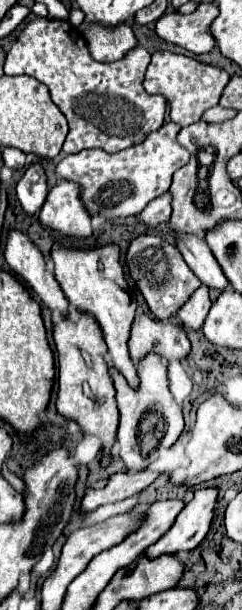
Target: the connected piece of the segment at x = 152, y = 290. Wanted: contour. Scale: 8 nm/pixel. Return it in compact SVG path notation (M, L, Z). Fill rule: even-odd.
M152 235L136 237L126 251L126 263L128 263L130 279L138 285L150 311L160 321L170 319L190 299L196 287L200 287L200 279L196 279L196 275L190 271L180 251L174 245L162 241L160 237L152 237Z

